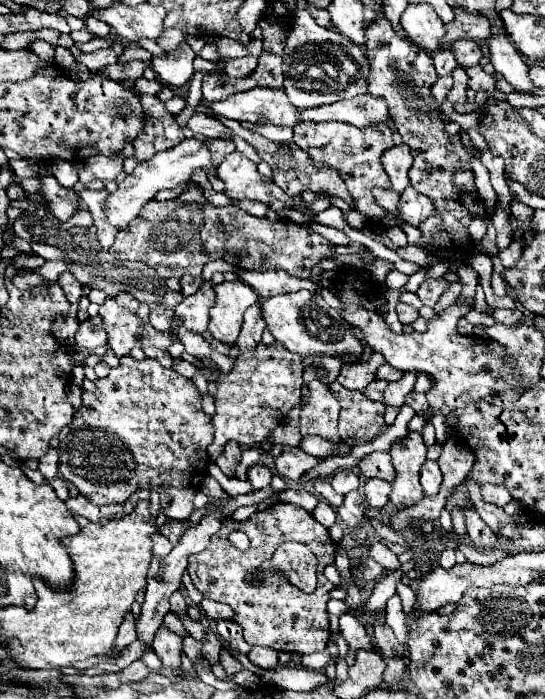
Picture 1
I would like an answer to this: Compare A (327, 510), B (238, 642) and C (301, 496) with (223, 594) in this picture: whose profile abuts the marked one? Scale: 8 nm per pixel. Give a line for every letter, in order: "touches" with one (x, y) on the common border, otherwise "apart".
A: touches (318, 520)
B: touches (242, 631)
C: touches (296, 504)

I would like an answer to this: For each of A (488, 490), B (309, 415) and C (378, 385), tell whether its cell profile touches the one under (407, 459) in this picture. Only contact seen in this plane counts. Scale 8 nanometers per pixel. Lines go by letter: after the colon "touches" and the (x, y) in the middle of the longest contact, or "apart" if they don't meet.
A: apart
B: apart
C: apart

